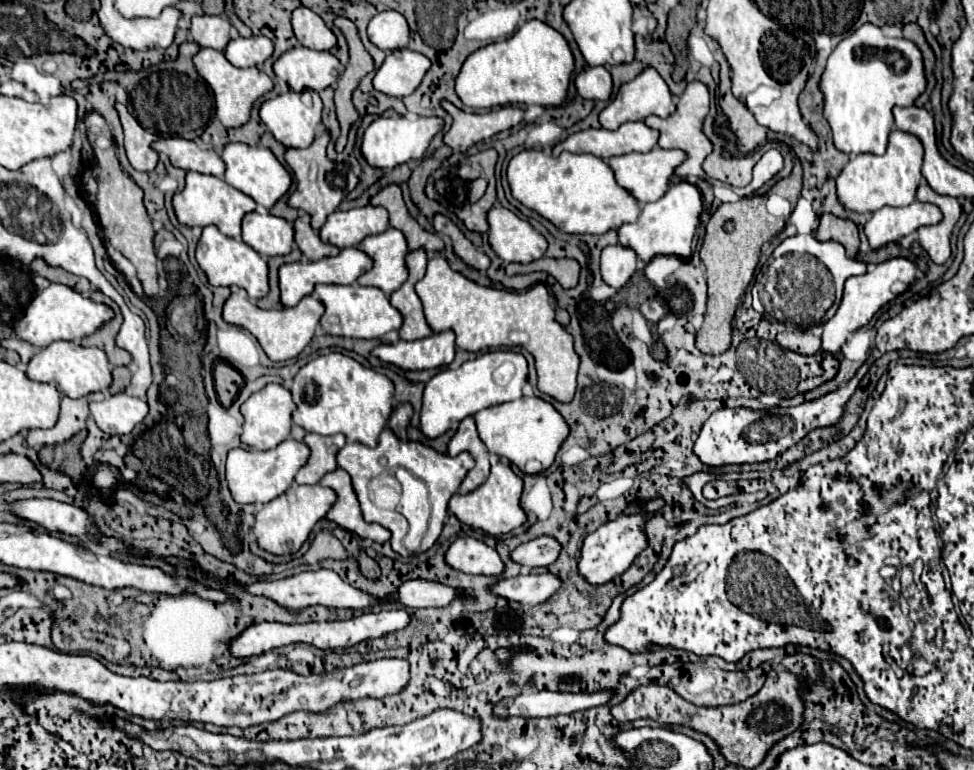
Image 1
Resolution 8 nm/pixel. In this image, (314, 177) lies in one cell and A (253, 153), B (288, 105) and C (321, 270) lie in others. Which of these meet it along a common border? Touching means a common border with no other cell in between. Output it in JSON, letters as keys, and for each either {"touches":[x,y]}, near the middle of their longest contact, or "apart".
{"A":{"touches":[292,175]},"B":{"touches":[306,146]},"C":"apart"}

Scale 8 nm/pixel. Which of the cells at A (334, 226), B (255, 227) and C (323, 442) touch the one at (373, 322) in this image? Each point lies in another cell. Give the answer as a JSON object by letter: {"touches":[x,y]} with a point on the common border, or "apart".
{"A":"apart","B":"apart","C":"apart"}

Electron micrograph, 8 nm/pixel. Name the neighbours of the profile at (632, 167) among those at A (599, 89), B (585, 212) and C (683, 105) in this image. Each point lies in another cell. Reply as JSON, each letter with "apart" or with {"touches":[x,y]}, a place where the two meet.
{"A":"apart","B":{"touches":[621,186]},"C":{"touches":[674,148]}}

